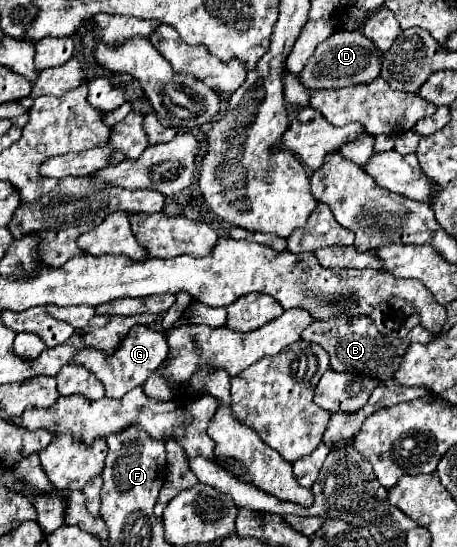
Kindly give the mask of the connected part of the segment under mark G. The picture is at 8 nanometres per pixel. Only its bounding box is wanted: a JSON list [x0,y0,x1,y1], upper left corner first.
[72,326,168,398]

